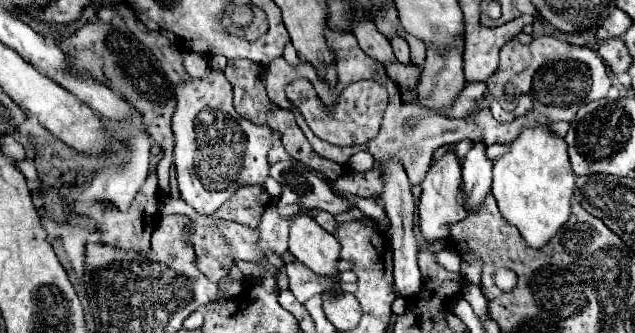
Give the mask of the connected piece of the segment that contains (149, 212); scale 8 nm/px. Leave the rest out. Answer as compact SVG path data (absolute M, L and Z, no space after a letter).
M156 174L148 176L146 184L142 186L142 190L138 192L136 200L132 202L128 212L118 212L118 210L100 210L100 218L98 218L98 228L102 232L102 242L110 244L114 248L126 248L126 250L148 250L150 248L150 236L156 228L158 222L158 178Z

